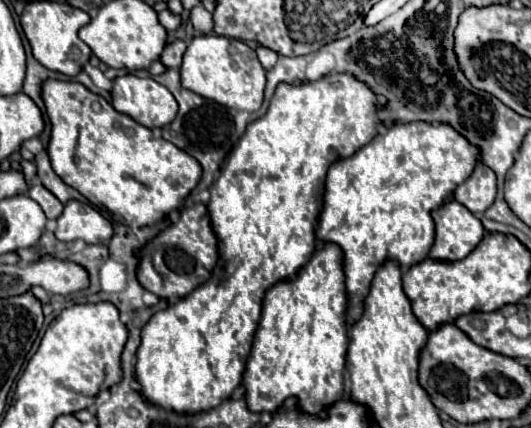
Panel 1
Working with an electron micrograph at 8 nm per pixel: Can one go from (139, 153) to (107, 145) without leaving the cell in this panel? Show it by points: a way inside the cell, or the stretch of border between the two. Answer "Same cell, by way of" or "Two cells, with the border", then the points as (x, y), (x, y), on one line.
Same cell, by way of (131, 152), (119, 142)

